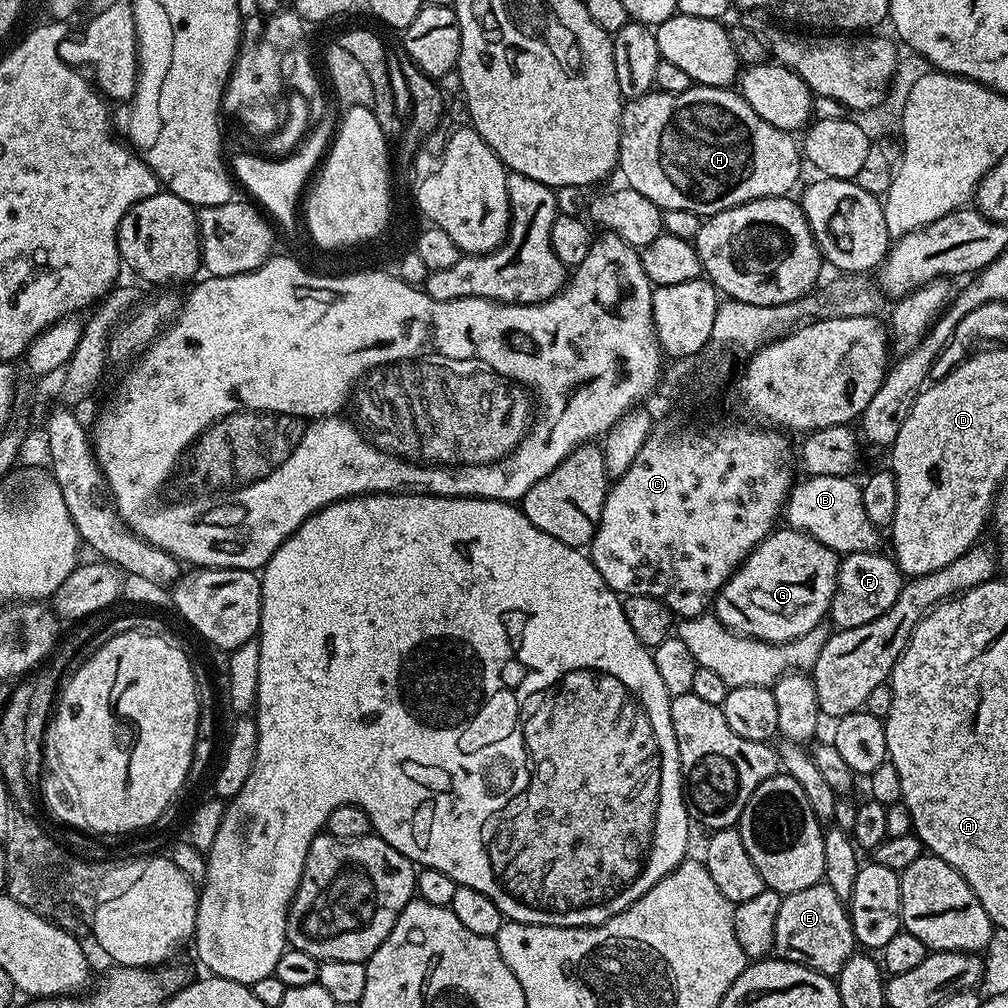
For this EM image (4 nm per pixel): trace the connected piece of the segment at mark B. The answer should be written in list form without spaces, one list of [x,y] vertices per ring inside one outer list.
[[[809,476],[801,481],[801,484],[799,481],[788,493],[788,503],[784,506],[782,516],[787,527],[797,528],[800,532],[810,534],[824,546],[833,548],[838,554],[874,552],[881,547],[881,529],[877,528],[875,522],[868,516],[866,506],[862,502],[862,490],[857,481],[852,481],[848,476]]]

